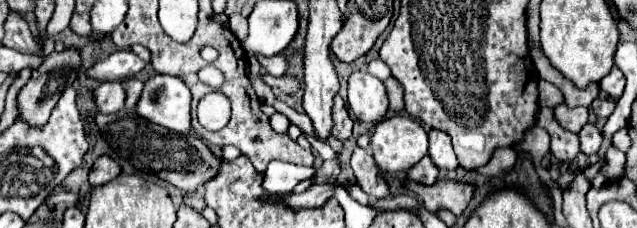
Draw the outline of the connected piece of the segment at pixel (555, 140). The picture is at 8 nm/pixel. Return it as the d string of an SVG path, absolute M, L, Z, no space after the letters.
M540 107L538 111L538 121L536 125L544 127L548 133L550 133L550 153L552 157L556 157L556 161L560 163L570 163L574 161L582 149L580 149L580 137L564 127L560 127L556 121L554 121L554 115L552 115L552 109L548 107Z

